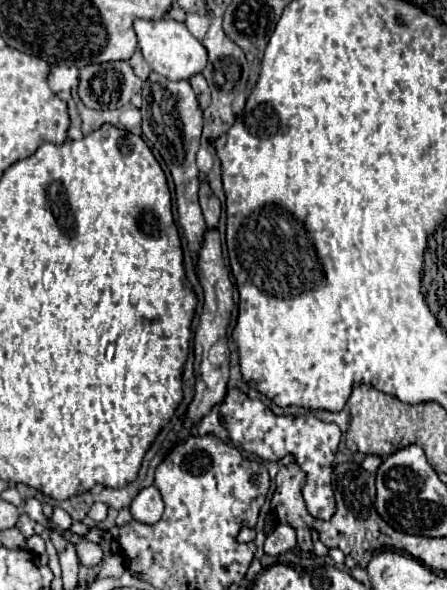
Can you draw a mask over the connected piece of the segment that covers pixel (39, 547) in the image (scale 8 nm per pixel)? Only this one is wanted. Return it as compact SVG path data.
M34 534L27 539L26 548L36 555L42 555L45 553L46 545L39 535Z

